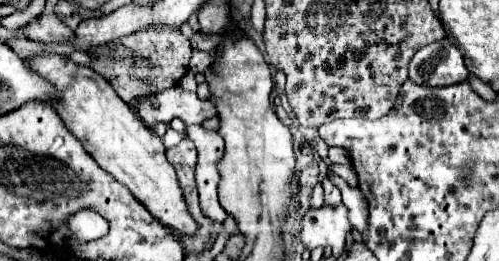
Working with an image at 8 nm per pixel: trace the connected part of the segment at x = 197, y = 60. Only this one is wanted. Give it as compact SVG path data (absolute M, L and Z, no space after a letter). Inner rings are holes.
M193 51L193 57L191 57L191 63L189 63L189 69L193 73L205 73L209 69L209 65L213 63L213 55L207 53L207 51Z

